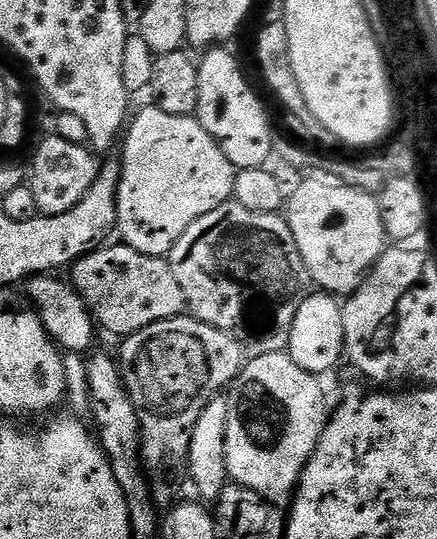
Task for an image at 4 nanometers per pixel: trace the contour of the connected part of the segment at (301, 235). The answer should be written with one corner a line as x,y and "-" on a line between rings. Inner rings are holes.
332,179
319,180
304,181
293,193
291,190
286,201
286,220
294,235
298,255
302,255
302,263
306,263
311,284
317,290
333,295
341,295
340,293
351,295
372,272
372,266
384,254
386,248
380,203
373,194
364,189
355,189
352,185
341,185

